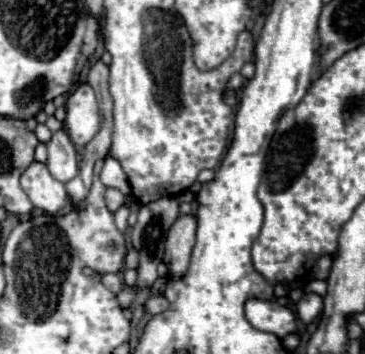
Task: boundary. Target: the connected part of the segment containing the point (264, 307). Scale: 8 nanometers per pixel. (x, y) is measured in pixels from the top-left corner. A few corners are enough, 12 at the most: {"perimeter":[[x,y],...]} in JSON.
{"perimeter":[[275,300],[245,302],[245,318],[279,338],[297,330],[295,314]]}

